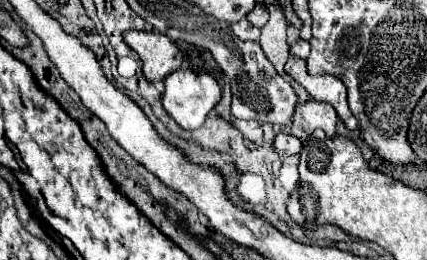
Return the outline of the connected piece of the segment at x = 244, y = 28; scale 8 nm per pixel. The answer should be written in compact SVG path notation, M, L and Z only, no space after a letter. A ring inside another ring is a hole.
M245 18L231 24L231 30L235 32L235 36L239 36L239 40L255 40L255 42L259 40L259 28L251 26Z

